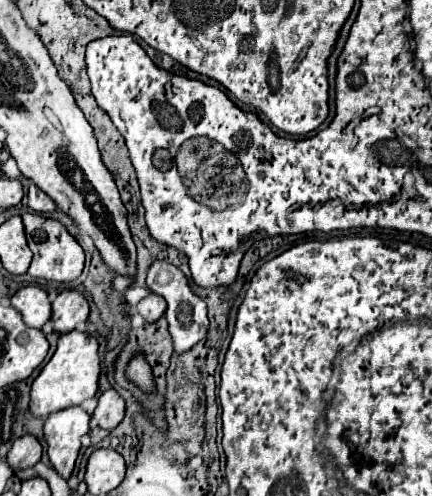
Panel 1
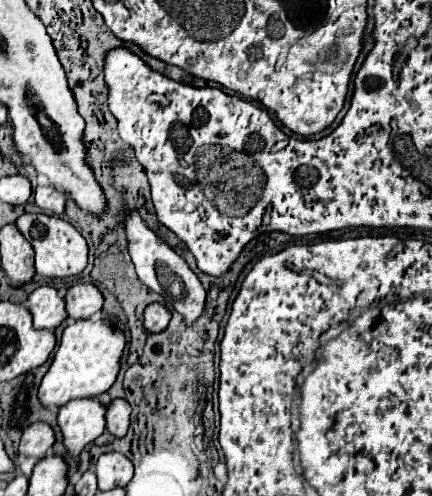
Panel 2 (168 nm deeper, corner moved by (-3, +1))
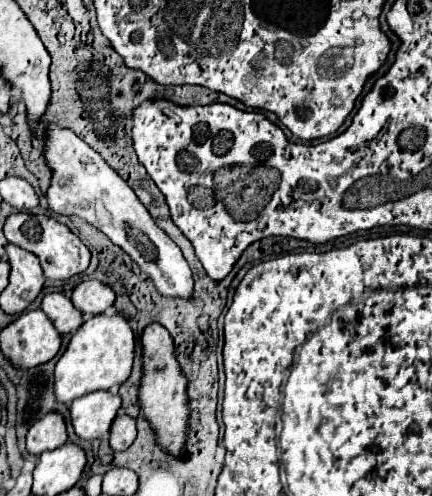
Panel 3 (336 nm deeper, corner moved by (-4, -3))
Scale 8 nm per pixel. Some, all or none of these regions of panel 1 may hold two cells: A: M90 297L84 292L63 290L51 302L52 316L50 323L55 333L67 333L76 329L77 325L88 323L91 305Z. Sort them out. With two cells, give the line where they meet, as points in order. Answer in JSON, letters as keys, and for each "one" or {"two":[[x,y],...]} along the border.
{"A":"one"}

